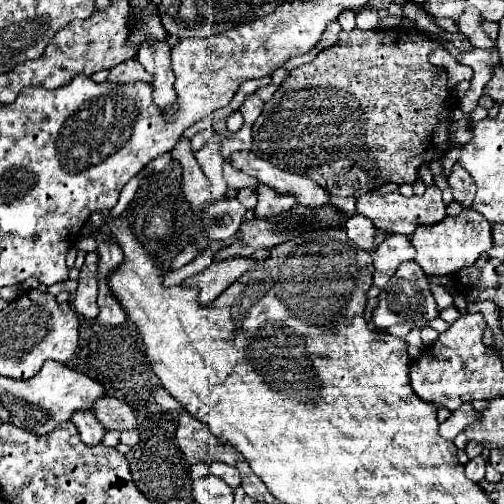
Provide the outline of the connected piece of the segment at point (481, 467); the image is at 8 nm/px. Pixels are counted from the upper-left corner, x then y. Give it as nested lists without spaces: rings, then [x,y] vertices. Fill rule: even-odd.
[[[477,456],[477,458],[473,458],[473,460],[469,460],[465,464],[465,476],[469,480],[475,480],[475,482],[483,480],[483,476],[485,476],[485,460],[483,460],[483,456]]]

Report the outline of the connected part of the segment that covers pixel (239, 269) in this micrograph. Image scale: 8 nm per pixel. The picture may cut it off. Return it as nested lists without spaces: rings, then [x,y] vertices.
[[[235,256],[235,258],[227,258],[223,262],[211,264],[207,270],[199,272],[193,278],[193,282],[197,282],[197,286],[199,286],[199,304],[211,306],[213,300],[229,284],[233,284],[245,270],[247,270],[247,258]]]

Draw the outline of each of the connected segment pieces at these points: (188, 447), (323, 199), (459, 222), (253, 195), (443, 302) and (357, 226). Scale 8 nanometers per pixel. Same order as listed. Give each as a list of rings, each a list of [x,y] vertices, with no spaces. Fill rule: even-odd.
[[[187,412],[181,414],[175,436],[189,464],[197,464],[197,462],[211,464],[213,460],[221,460],[241,470],[243,486],[263,486],[263,482],[259,482],[259,478],[251,472],[247,460],[241,454],[235,454],[233,446],[219,442],[219,438],[211,434],[209,426],[203,426],[203,422],[199,422],[197,418],[191,418]]]
[[[237,152],[231,156],[231,164],[249,174],[255,176],[261,184],[267,184],[279,194],[291,194],[299,204],[311,206],[311,208],[323,208],[329,204],[329,194],[323,190],[317,182],[311,178],[305,178],[301,174],[279,170],[277,166],[269,164],[267,160],[257,158],[253,152]]]
[[[465,208],[459,216],[445,216],[435,226],[419,226],[411,236],[411,242],[417,250],[415,262],[425,270],[427,276],[453,274],[463,266],[473,266],[479,254],[493,246],[491,242],[491,224],[481,214],[475,214],[473,208]]]
[[[241,188],[241,190],[237,192],[237,200],[239,200],[245,208],[253,210],[255,204],[257,204],[257,192],[255,192],[253,188]]]
[[[431,284],[431,290],[433,290],[433,296],[435,296],[435,302],[437,302],[439,310],[453,306],[453,296],[449,294],[447,288],[441,288],[441,286],[437,286],[437,284]]]
[[[361,214],[351,216],[351,218],[347,220],[347,224],[345,224],[345,230],[347,230],[347,236],[349,236],[359,248],[373,250],[375,226],[369,218]]]

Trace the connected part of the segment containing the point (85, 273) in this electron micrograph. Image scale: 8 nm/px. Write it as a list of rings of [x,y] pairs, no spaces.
[[[87,252],[85,264],[81,266],[79,274],[79,288],[73,298],[73,306],[85,318],[95,318],[99,314],[97,306],[97,268],[99,268],[99,254]]]

